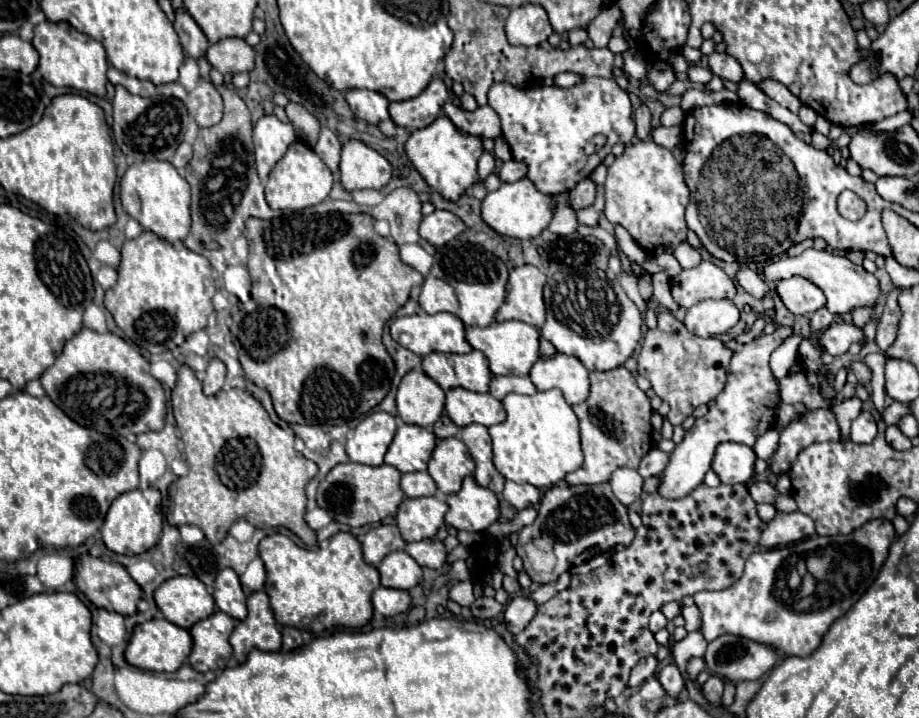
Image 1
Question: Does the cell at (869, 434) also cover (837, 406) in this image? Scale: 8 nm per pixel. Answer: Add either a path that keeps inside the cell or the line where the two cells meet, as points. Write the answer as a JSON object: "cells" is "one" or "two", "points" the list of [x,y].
{"cells":"two","points":[[850,439],[850,430],[852,422],[865,409]]}

